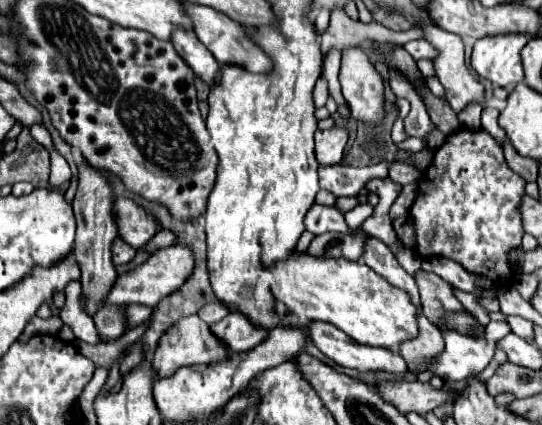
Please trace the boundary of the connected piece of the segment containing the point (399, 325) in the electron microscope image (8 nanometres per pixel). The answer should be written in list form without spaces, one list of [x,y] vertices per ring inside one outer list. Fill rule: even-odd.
[[[292,253],[286,261],[270,267],[266,275],[270,275],[276,301],[292,309],[302,323],[306,323],[306,319],[332,323],[356,343],[386,349],[398,347],[418,335],[420,313],[410,295],[384,281],[384,277],[364,263]]]

